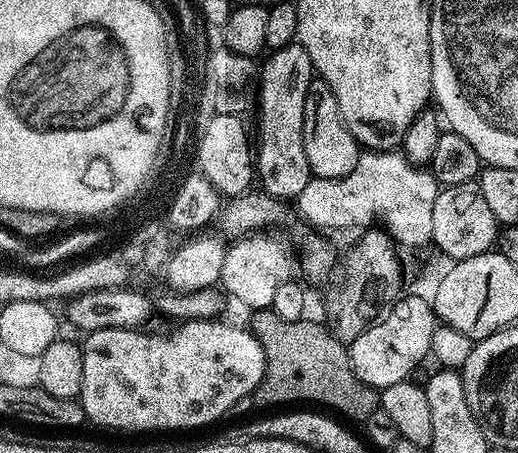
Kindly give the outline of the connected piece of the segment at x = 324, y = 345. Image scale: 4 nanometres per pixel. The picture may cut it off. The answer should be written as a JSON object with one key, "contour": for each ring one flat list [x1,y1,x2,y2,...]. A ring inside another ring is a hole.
{"contour":[[256,309,251,315,252,336,264,350,264,376,254,392,258,406,276,409,281,405,315,405,345,420,360,421,367,420,378,409,377,388,368,387,356,376,348,347,329,328,327,331,322,324,311,323,308,317,282,321,270,309],[272,342,276,342,276,355,272,352]]}

